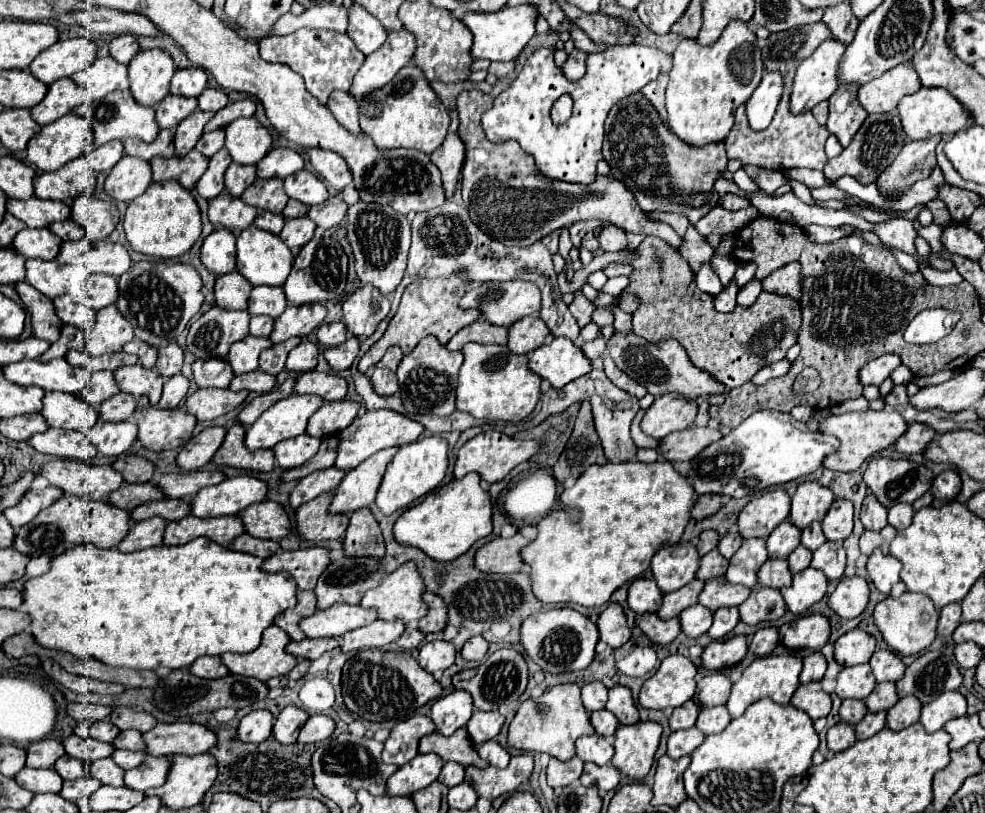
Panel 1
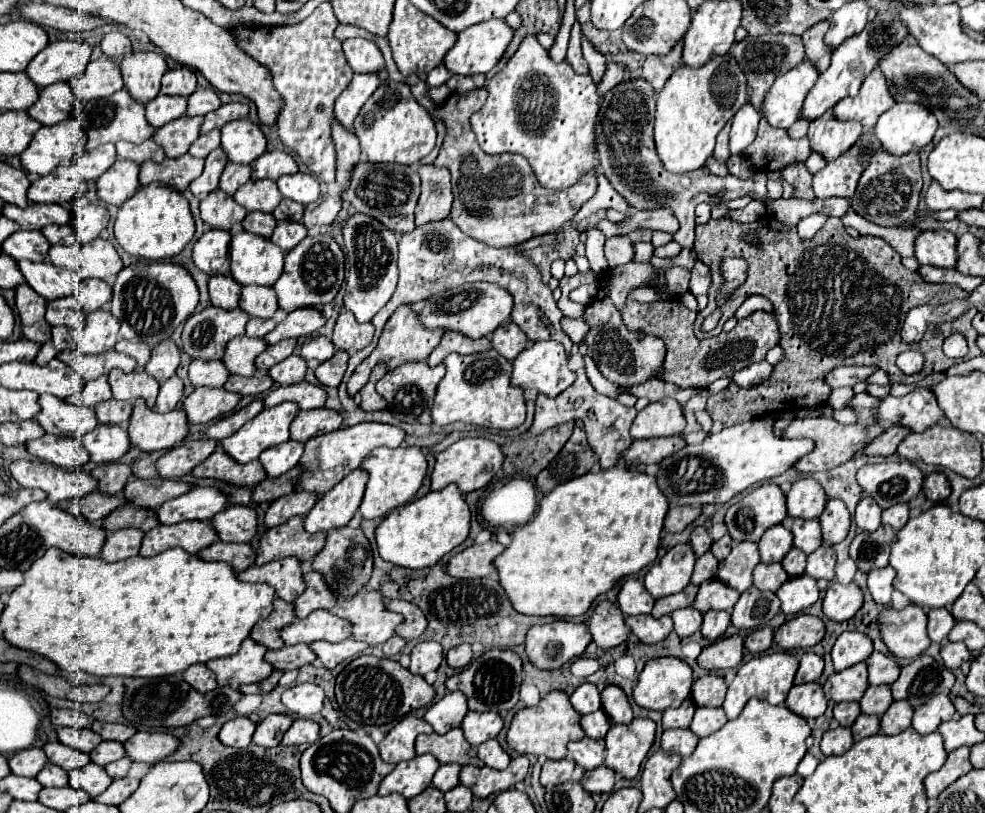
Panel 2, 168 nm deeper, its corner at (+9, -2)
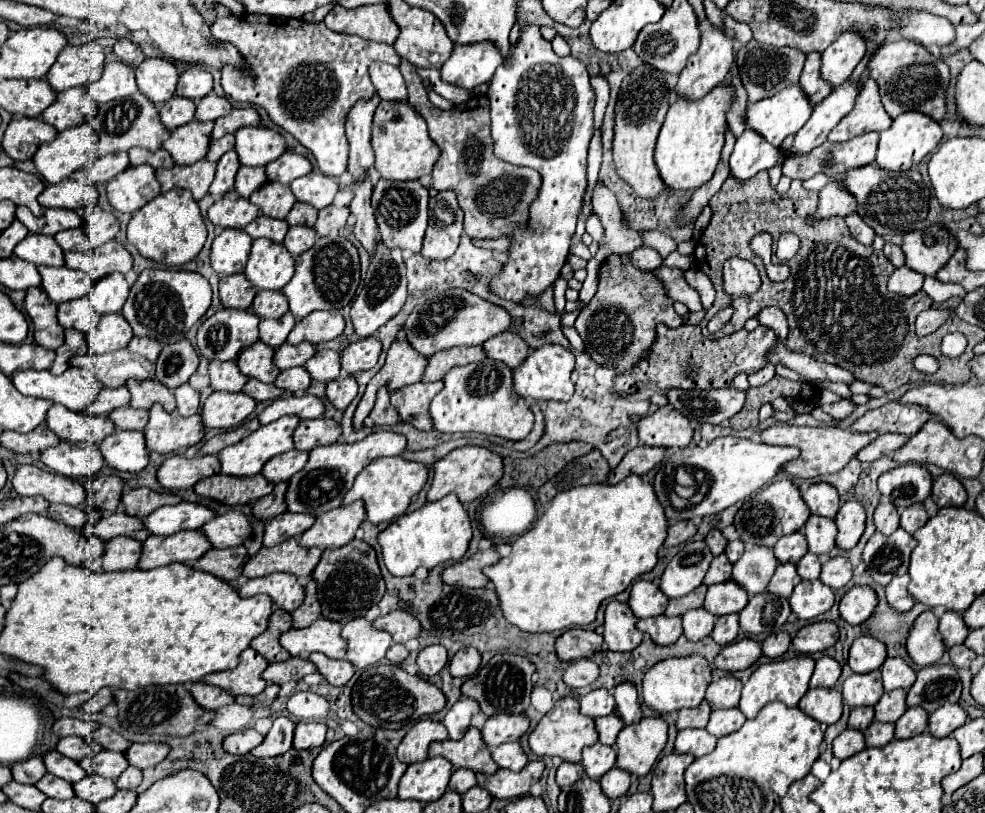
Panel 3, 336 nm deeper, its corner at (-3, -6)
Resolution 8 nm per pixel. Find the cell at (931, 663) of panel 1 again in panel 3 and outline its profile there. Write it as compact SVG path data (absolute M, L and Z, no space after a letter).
M926 666L918 672L916 682L908 690L908 706L920 706L928 714L944 704L956 704L962 694L962 682L954 666Z

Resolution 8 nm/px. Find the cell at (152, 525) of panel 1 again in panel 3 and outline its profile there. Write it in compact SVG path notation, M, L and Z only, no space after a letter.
M118 536L104 544L104 556L102 556L102 570L132 570L136 568L142 554L142 544L138 540Z

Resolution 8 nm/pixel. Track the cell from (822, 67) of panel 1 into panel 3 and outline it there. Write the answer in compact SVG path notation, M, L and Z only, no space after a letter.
M800 86L784 88L776 96L748 104L744 122L746 128L764 136L774 146L780 146L786 136L796 134L812 114L812 104Z

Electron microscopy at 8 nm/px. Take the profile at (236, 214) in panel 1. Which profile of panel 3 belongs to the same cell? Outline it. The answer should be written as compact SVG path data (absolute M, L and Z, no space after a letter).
M236 190L224 194L208 208L208 220L220 228L246 228L258 216L256 204L238 196Z

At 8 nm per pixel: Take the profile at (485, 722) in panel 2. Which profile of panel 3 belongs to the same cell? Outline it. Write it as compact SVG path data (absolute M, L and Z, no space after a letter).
M498 714L486 720L482 728L482 738L490 748L496 748L504 742L516 742L530 726L526 714Z

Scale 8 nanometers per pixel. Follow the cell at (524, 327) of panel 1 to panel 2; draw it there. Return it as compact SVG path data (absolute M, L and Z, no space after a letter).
M506 320L500 328L496 328L490 340L494 350L504 358L508 358L510 362L528 346L528 336L512 320Z

